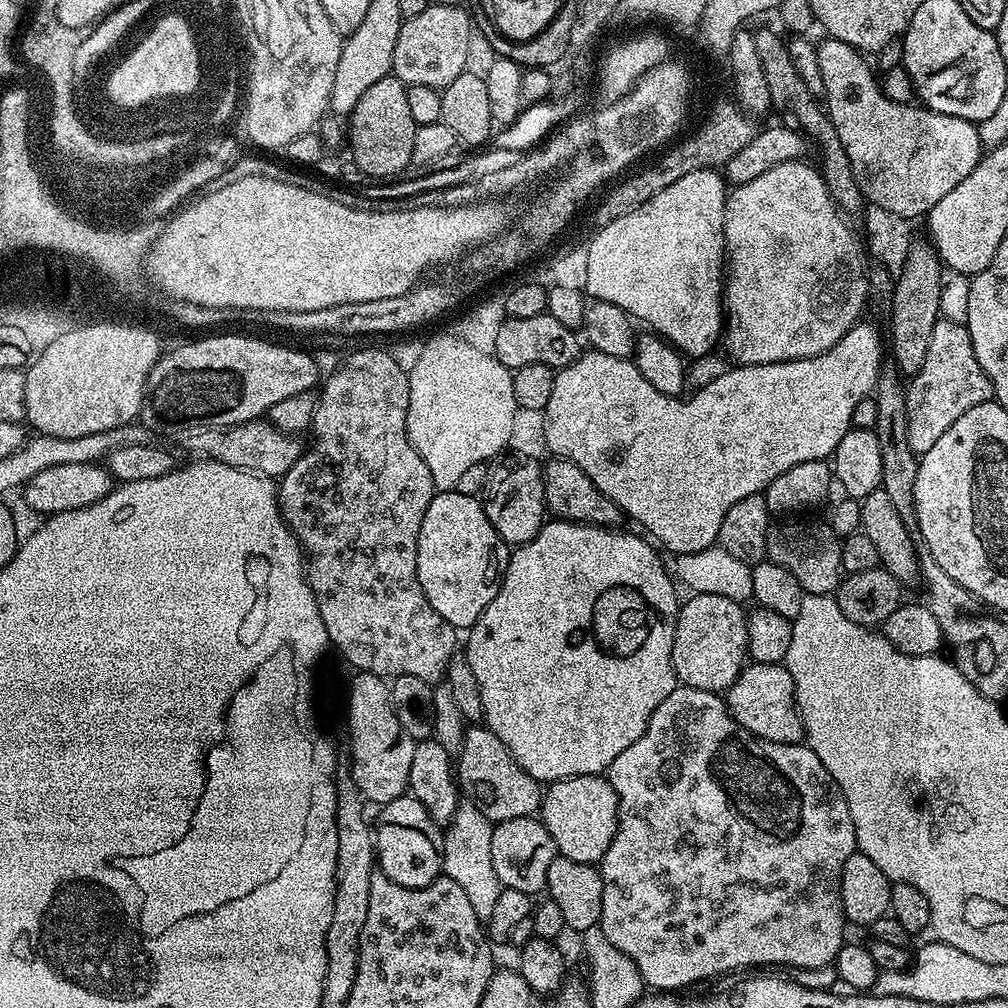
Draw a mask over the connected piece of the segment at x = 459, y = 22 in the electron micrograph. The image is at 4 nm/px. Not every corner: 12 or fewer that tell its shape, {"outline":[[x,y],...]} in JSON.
{"outline":[[429,3],[404,21],[392,75],[442,90],[468,67],[474,20]]}

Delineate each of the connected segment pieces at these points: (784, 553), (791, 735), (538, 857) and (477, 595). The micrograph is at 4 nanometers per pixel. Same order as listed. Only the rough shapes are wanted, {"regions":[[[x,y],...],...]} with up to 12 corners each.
{"regions":[[[769,523],[767,559],[805,594],[835,593],[841,537],[831,523]],[[745,663],[728,713],[758,740],[798,744],[804,723],[783,664]],[[536,816],[493,827],[501,886],[537,894],[558,853]],[[437,491],[416,539],[426,602],[457,630],[510,555],[477,497]]]}

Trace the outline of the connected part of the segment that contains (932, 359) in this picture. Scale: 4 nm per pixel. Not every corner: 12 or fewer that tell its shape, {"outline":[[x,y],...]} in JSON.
{"outline":[[939,319],[906,391],[923,454],[993,399],[967,323]]}

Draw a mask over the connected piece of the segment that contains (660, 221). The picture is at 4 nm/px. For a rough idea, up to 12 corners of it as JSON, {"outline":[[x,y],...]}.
{"outline":[[694,170],[587,241],[585,289],[685,357],[726,328],[724,202]]}

